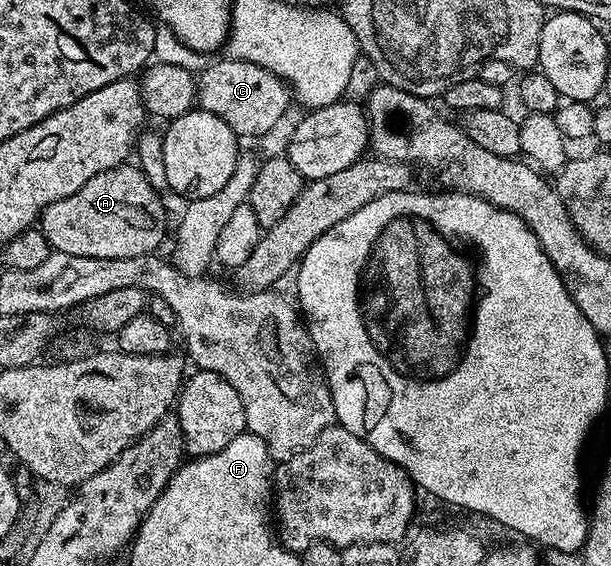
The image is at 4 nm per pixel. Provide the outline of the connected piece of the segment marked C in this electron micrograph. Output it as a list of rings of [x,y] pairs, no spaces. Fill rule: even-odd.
[[[224,59],[217,61],[214,65],[206,64],[204,68],[196,74],[197,79],[197,100],[196,104],[211,115],[219,115],[227,127],[237,134],[238,138],[261,137],[264,133],[269,133],[285,117],[285,112],[291,105],[291,89],[280,77],[276,77],[271,71],[259,67],[255,63],[246,61],[234,61]]]

